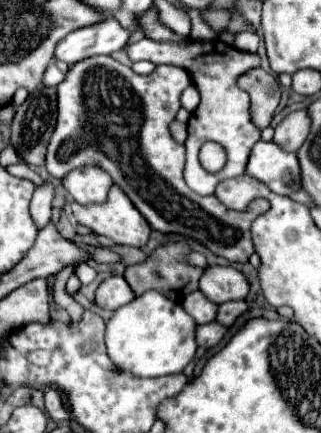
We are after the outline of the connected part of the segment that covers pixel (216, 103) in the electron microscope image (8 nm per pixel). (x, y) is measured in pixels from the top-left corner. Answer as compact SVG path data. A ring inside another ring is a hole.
M146 37L138 43L128 45L128 57L132 61L152 61L156 65L160 65L160 63L180 65L182 69L190 71L194 85L200 91L202 101L200 101L198 109L190 115L187 123L188 136L186 139L184 179L186 179L188 187L192 191L200 193L200 195L214 195L214 189L220 181L242 175L244 169L246 169L246 163L248 163L250 149L260 139L260 129L252 123L250 97L248 97L246 91L236 87L236 79L246 69L258 67L260 57L252 55L252 53L238 51L238 49L234 49L234 47L230 47L222 41L208 41L208 43L188 41L184 45L170 45L170 43L156 43L156 41L146 39ZM206 141L216 141L216 143L224 145L224 149L228 153L226 167L218 173L208 173L198 161L198 151Z

